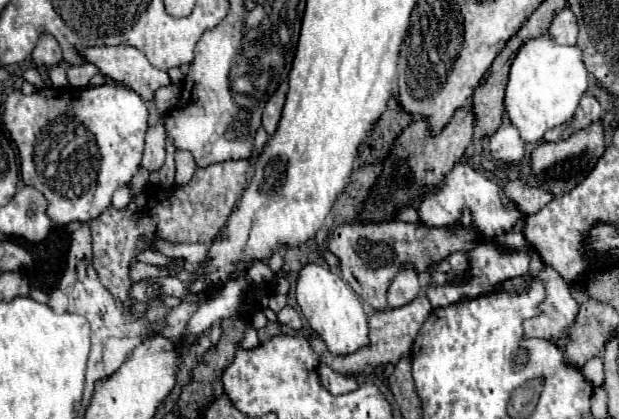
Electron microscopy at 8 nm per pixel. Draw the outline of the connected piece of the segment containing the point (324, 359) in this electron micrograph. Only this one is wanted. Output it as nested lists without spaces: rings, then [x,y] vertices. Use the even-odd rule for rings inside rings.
[[[419,295],[417,299],[413,299],[411,303],[403,305],[403,307],[397,307],[397,309],[387,309],[387,311],[379,311],[379,313],[373,313],[369,317],[369,347],[361,349],[359,353],[353,353],[349,357],[337,357],[337,355],[331,355],[325,347],[325,343],[321,339],[311,339],[311,349],[319,355],[319,361],[323,365],[329,365],[335,373],[341,373],[341,375],[349,375],[349,377],[359,377],[359,375],[369,375],[375,371],[377,365],[387,365],[387,363],[393,363],[397,365],[399,359],[403,359],[407,353],[411,353],[411,345],[417,337],[417,331],[421,329],[425,317],[431,313],[431,303],[427,297]]]

